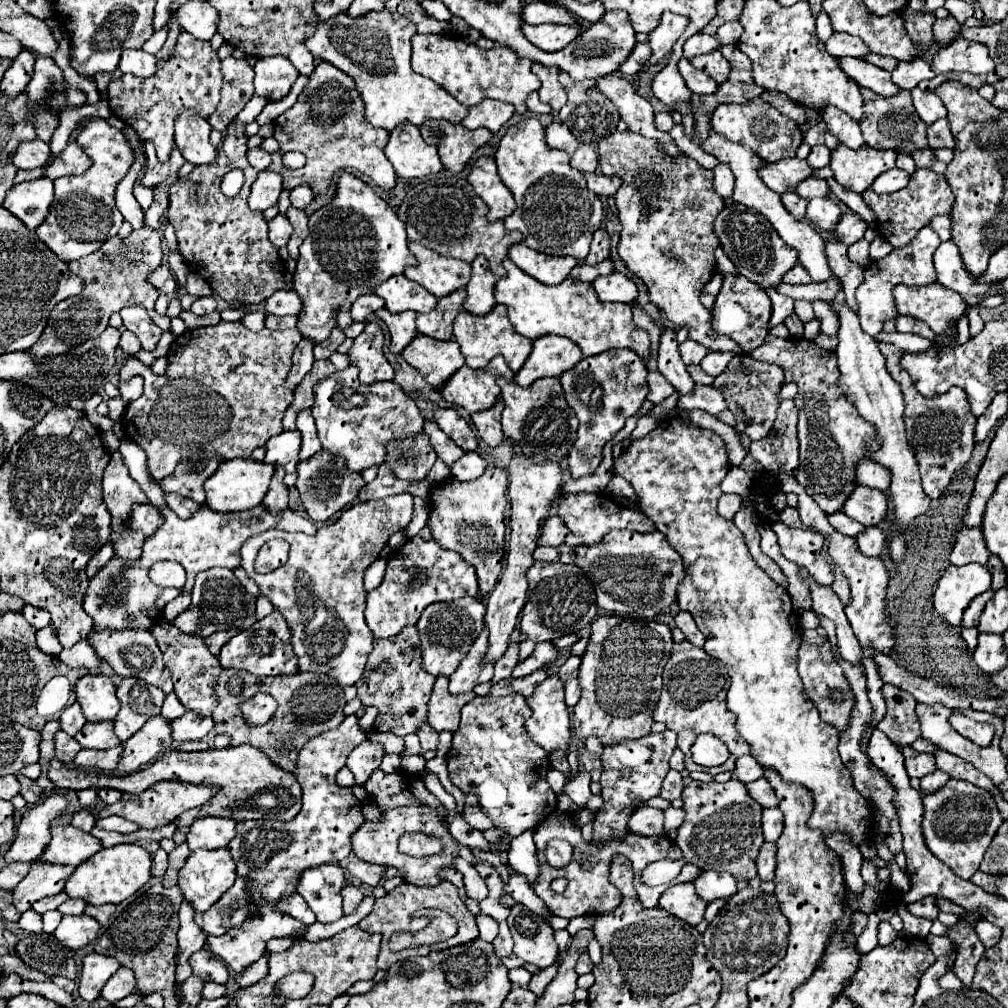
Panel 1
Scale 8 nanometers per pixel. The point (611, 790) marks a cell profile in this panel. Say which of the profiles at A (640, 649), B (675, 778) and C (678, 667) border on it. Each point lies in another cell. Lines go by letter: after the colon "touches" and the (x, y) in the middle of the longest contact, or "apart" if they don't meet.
A: touches (628, 738)
B: touches (662, 781)
C: touches (676, 735)

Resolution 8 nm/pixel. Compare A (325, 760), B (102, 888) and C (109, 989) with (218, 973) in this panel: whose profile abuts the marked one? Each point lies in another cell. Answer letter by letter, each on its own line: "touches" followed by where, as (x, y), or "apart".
A: touches (215, 955)
B: apart
C: apart

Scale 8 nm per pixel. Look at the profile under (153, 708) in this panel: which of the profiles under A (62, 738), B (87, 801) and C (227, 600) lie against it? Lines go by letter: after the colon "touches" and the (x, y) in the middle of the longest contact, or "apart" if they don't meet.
A: apart
B: apart
C: apart

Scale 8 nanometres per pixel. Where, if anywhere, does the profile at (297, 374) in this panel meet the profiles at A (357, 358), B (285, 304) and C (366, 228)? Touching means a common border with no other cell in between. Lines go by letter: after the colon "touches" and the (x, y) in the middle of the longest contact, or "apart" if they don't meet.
A: apart
B: apart
C: touches (310, 339)

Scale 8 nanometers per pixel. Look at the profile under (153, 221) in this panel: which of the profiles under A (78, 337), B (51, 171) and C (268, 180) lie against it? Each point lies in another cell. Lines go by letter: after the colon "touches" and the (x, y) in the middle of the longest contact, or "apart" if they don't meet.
A: touches (151, 228)
B: apart
C: apart

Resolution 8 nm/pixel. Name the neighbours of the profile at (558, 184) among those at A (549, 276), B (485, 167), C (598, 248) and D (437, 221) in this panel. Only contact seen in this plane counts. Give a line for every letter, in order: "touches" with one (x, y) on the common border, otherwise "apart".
A: touches (548, 254)
B: touches (506, 187)
C: touches (590, 243)
D: touches (513, 230)

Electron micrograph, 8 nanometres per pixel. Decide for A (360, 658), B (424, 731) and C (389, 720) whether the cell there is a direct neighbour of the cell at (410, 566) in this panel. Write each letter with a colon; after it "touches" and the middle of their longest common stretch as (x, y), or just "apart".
A: touches (365, 619)
B: apart
C: touches (396, 634)

